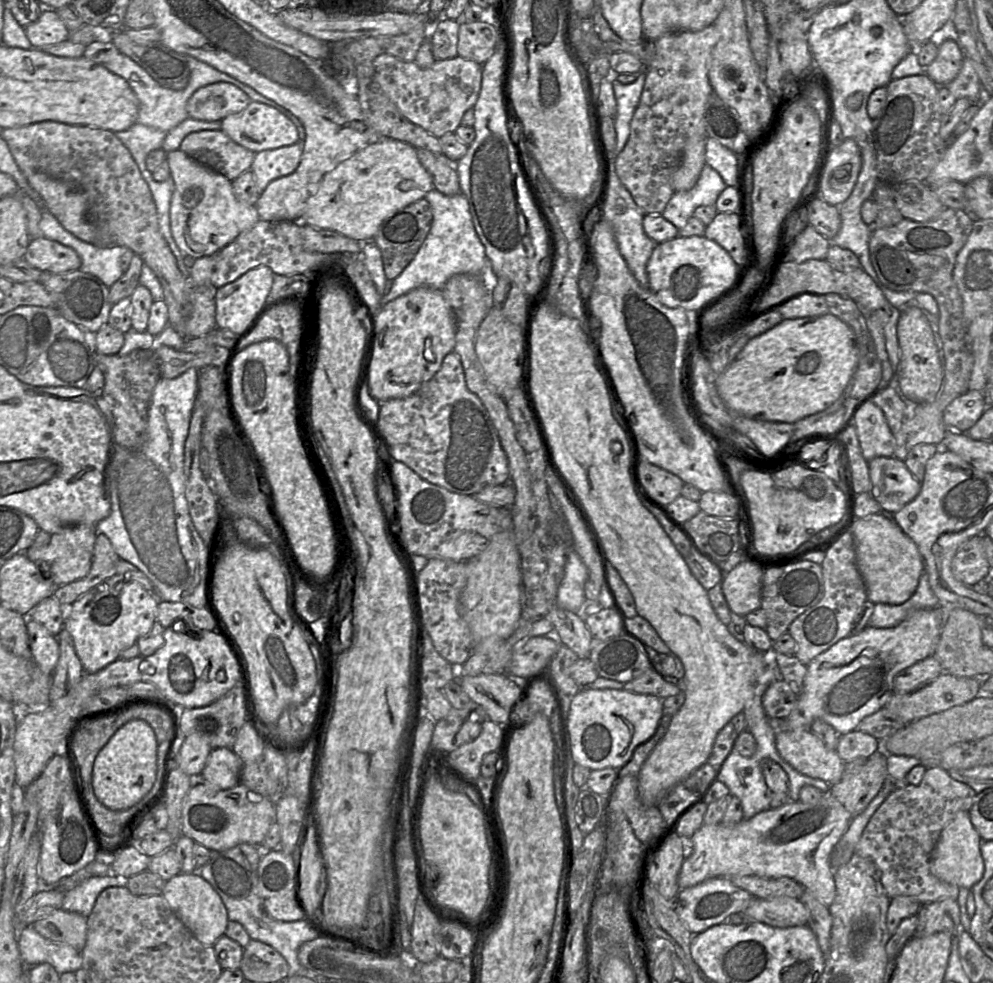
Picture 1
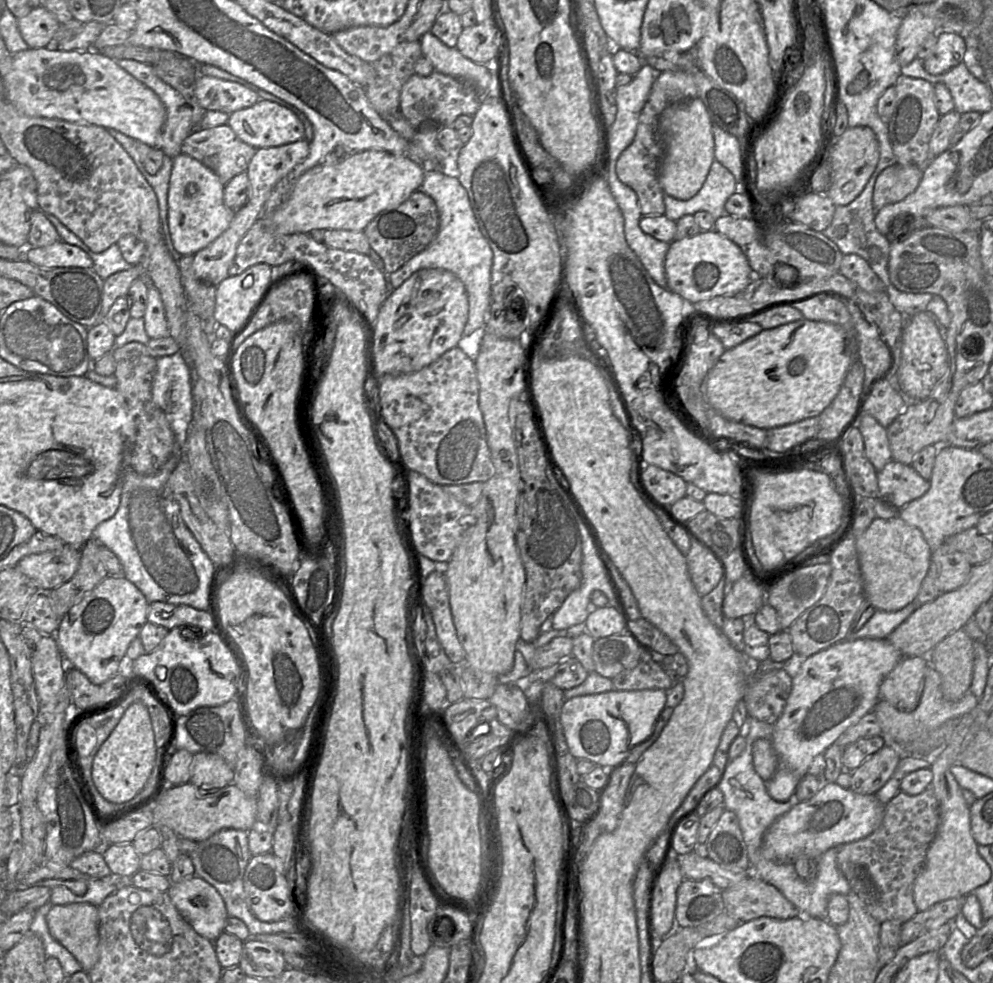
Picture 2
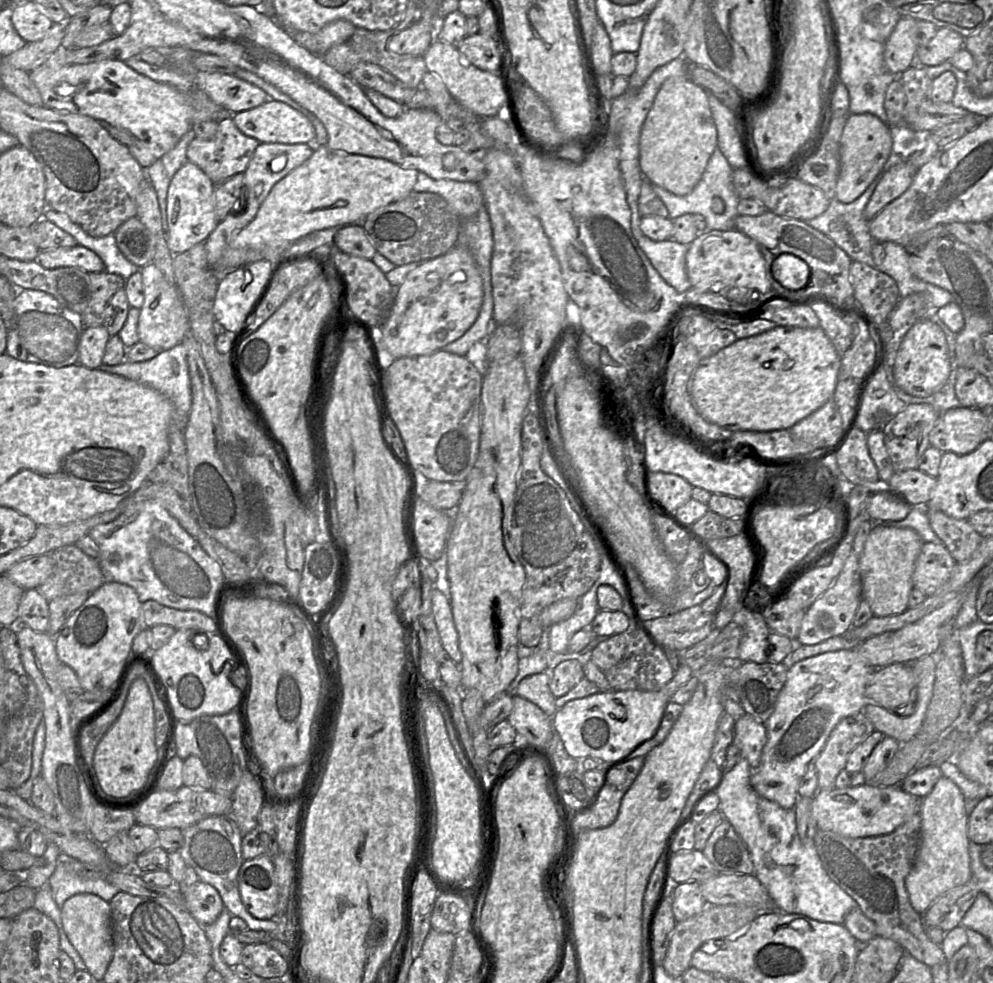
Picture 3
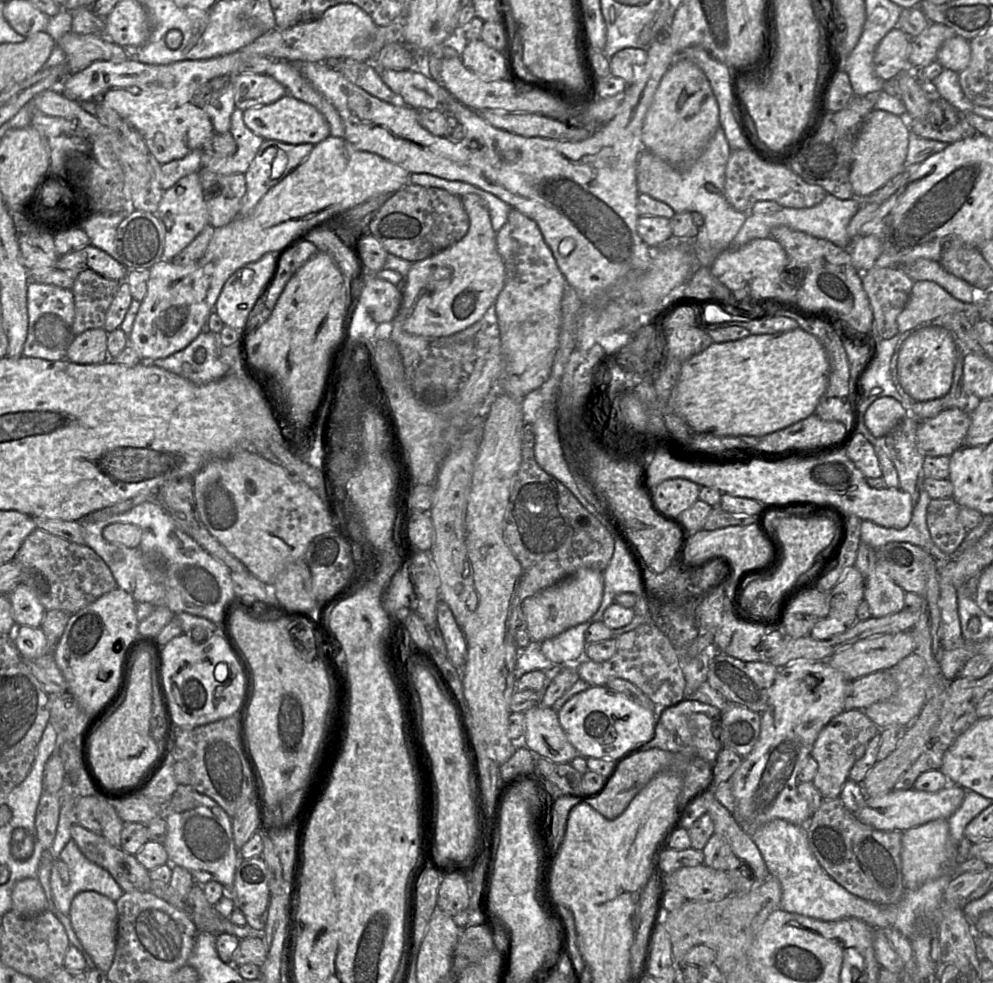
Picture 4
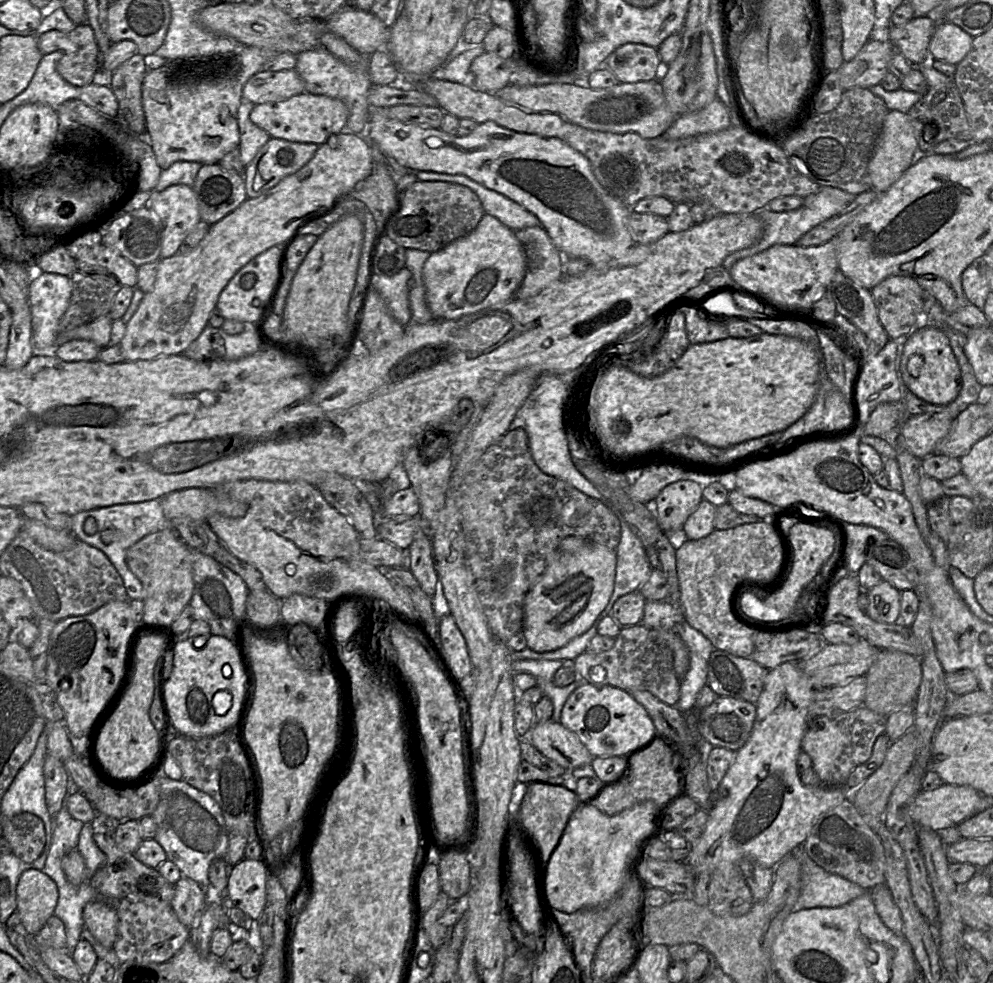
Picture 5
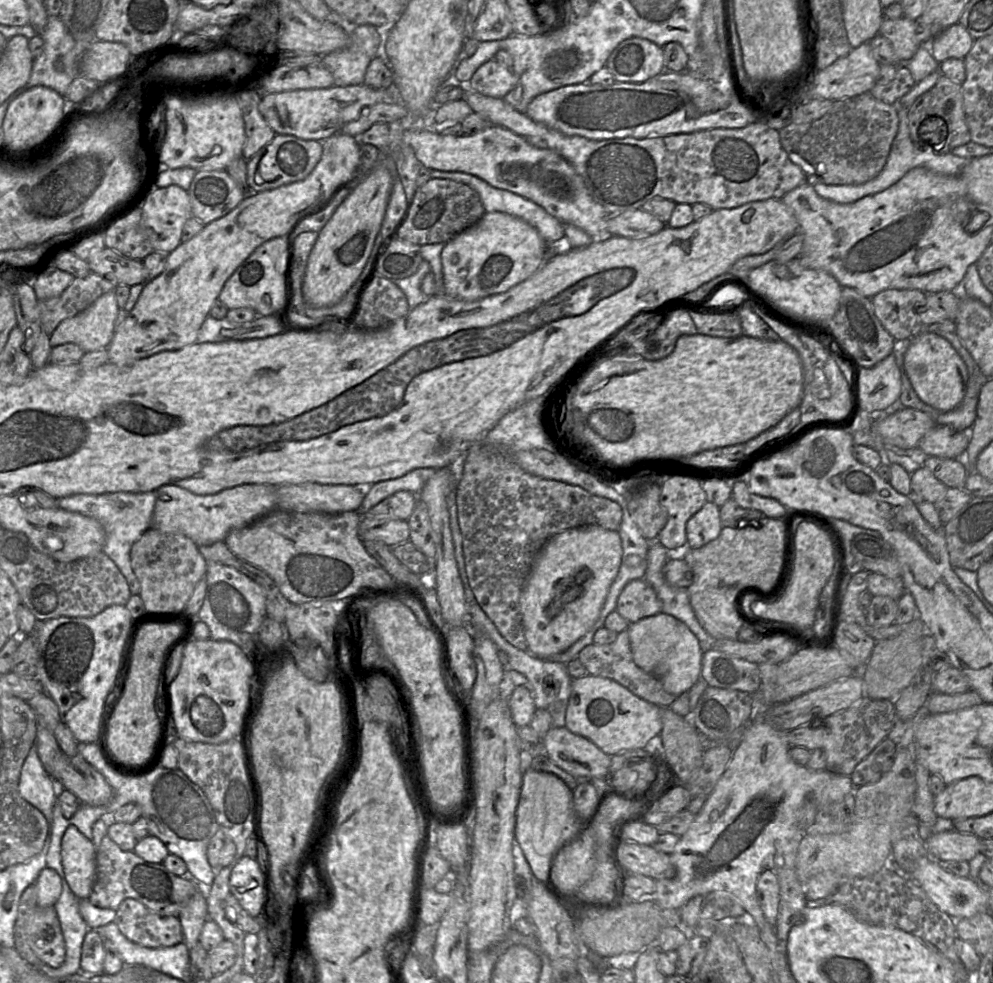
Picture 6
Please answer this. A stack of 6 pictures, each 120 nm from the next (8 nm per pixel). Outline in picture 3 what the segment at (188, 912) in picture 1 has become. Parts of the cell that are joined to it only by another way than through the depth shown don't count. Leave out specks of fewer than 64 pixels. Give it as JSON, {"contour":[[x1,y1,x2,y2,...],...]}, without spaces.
{"contour":[[198,881,184,893,185,908,201,925,212,924,224,909,218,891,210,884]]}

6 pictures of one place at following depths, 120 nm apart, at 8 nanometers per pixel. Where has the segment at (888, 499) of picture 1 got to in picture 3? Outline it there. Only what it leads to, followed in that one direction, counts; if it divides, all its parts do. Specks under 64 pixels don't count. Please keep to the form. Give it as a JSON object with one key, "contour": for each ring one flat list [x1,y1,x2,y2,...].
{"contour":[[912,469,895,472,886,487,910,506,925,506,935,485,936,477,931,477,919,469]]}

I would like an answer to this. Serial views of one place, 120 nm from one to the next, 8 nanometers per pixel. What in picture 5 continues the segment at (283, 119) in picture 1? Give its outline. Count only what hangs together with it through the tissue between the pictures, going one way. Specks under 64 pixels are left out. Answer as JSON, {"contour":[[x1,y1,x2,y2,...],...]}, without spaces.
{"contour":[[303,92,284,101,255,105,250,113,250,120,255,125,265,130,272,138,283,139,290,142,321,145,331,135,340,133,345,129,348,116,348,107,340,99]]}

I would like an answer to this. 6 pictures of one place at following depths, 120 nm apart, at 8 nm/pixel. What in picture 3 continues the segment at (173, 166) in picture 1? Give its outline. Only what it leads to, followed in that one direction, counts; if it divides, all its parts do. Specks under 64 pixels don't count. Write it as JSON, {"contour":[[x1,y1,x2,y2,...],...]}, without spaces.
{"contour":[[186,161,170,180,167,192,167,246,172,254,203,243,218,225,214,209,215,184,195,164]]}

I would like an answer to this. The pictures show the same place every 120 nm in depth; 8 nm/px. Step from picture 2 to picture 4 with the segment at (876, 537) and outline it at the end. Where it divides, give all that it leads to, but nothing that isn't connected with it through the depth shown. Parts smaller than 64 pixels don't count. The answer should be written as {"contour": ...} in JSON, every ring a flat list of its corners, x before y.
{"contour":[[876,562,874,570,865,577,864,600,867,601,870,614,874,618,881,618,903,610,905,591,897,585,885,572,882,562]]}

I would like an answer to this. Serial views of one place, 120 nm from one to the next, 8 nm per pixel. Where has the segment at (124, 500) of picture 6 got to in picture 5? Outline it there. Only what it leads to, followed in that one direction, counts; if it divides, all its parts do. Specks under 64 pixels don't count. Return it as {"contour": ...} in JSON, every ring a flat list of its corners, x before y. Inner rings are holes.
{"contour":[[153,499,137,503,116,504,112,506,81,511,72,515,71,519,71,531,77,537,77,539,93,547,96,547,97,549,102,551,111,561,111,563,123,579,129,600,143,601,144,587,137,576,135,576,129,569,126,562,126,555,127,550,139,540,141,540,144,536,167,528,171,528,170,520,168,520,164,515,161,499],[88,518,93,518,96,521,97,530,94,534,88,534,85,532,84,525,85,521],[107,528,120,530,119,539,110,544,104,543,101,535,102,532]]}

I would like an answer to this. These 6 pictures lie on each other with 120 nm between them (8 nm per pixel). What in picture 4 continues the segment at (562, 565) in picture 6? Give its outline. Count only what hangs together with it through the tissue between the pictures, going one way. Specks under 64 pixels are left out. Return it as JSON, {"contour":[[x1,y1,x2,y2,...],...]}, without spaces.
{"contour":[[585,568,526,598,522,611,531,640,542,642,588,621,599,609,603,592,603,572]]}

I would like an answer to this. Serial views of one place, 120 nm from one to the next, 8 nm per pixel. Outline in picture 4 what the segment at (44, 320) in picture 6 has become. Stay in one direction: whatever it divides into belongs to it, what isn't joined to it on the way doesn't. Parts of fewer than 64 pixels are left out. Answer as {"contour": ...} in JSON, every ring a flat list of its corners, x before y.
{"contour":[[91,270,82,271,76,276,71,290,75,305,72,324,74,337,88,329,103,328,106,313,119,286,120,282]]}

